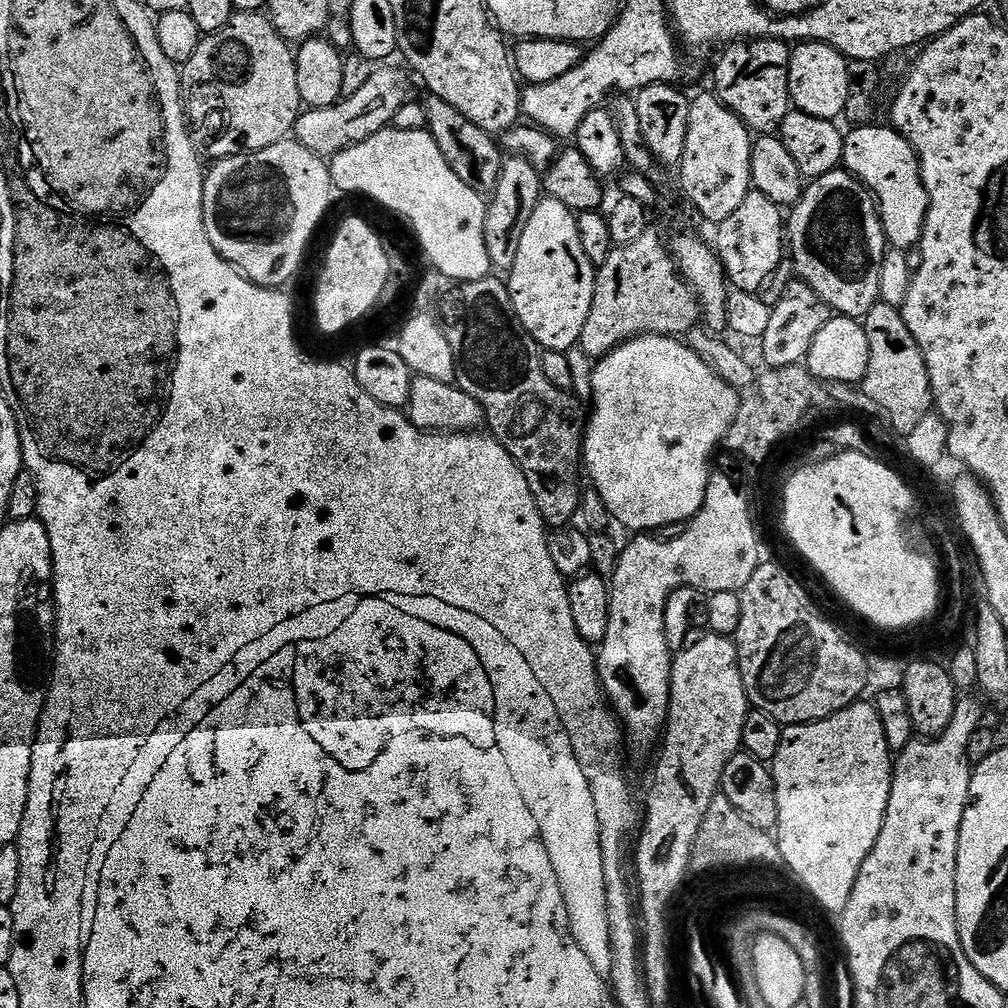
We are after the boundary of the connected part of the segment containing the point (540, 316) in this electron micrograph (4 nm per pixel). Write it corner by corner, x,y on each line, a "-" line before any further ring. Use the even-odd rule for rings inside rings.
541,199
522,230
518,259
506,276
516,316
541,349
549,352
567,352
579,345
582,326
590,318
590,302
594,302
596,269
582,250
576,217
562,202

